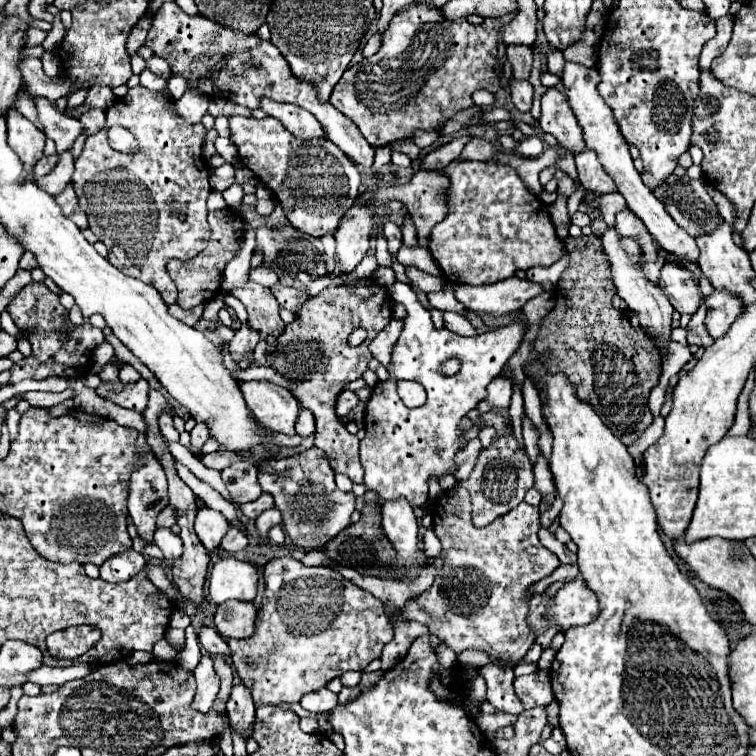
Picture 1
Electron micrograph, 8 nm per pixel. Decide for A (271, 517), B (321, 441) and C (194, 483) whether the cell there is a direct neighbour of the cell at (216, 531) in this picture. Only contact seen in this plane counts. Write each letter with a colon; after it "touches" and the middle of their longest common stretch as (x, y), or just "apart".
A: apart
B: apart
C: touches (218, 511)

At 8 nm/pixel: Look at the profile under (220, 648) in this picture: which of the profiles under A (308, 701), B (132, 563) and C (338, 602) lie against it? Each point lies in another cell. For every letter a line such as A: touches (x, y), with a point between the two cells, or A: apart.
A: apart
B: apart
C: touches (228, 647)

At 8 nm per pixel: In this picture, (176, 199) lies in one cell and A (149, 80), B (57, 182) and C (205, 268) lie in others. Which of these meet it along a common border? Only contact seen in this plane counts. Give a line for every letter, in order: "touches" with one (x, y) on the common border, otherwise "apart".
A: touches (152, 89)
B: touches (73, 170)
C: touches (187, 259)

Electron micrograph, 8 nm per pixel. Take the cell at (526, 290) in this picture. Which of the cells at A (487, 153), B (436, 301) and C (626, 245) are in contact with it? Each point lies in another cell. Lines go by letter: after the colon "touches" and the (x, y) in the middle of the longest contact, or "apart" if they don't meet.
A: apart
B: touches (458, 299)
C: apart

